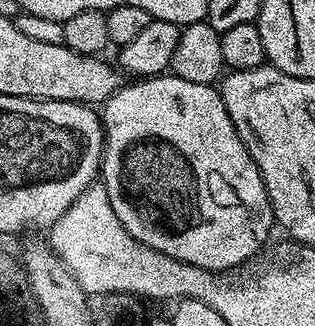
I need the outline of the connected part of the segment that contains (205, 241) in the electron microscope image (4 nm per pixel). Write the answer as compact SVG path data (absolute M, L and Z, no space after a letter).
M160 75L136 80L135 85L124 84L101 106L103 123L103 164L101 166L101 183L107 192L107 202L113 207L117 219L121 219L121 227L133 235L145 247L157 251L161 255L169 255L178 261L189 263L193 267L212 271L235 271L246 266L251 256L262 247L276 228L275 216L269 203L269 195L265 191L263 176L259 165L253 163L245 143L241 143L241 135L237 135L237 127L233 127L233 119L229 119L229 111L225 111L225 103L221 99L215 85L189 83L174 75Z

